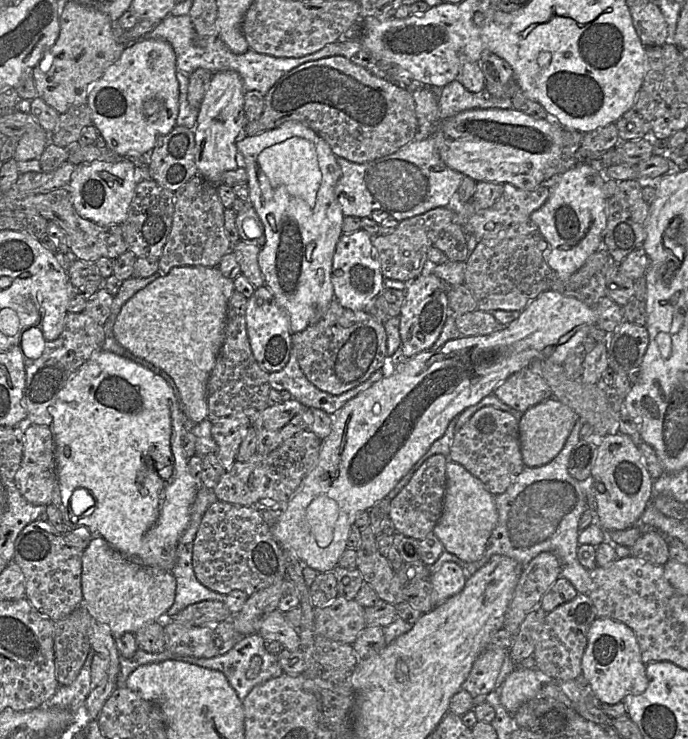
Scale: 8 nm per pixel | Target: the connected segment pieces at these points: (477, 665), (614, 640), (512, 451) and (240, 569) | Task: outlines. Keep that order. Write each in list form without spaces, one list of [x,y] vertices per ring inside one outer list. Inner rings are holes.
[[[509,650],[483,651],[472,665],[472,669],[461,685],[461,689],[473,697],[487,695],[495,690],[496,680]]]
[[[596,618],[590,624],[587,646],[581,661],[581,675],[587,679],[592,695],[599,703],[614,705],[623,702],[628,695],[642,694],[648,686],[645,669],[637,638],[628,626],[611,618]]]
[[[493,406],[480,408],[456,432],[449,461],[465,467],[492,495],[504,493],[525,467],[520,450],[519,421],[509,412]]]
[[[217,500],[205,512],[193,545],[192,564],[196,578],[208,589],[227,595],[233,590],[245,592],[248,596],[285,580],[285,557],[282,547],[270,532],[257,509]]]

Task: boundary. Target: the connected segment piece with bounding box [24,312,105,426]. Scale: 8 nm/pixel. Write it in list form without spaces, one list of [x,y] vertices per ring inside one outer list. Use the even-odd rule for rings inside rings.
[[[68,312],[64,329],[53,341],[46,341],[39,358],[24,356],[26,385],[24,388],[24,405],[27,412],[26,421],[31,424],[50,426],[52,416],[49,406],[68,379],[98,350],[105,340],[104,327],[85,312]]]

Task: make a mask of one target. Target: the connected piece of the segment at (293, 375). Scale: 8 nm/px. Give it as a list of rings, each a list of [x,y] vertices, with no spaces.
[[[292,348],[285,367],[269,373],[269,385],[277,391],[287,390],[292,398],[308,408],[318,408],[329,415],[335,414],[350,399],[369,389],[383,378],[381,369],[357,387],[340,395],[332,395],[315,387],[305,376],[297,360],[296,351]]]

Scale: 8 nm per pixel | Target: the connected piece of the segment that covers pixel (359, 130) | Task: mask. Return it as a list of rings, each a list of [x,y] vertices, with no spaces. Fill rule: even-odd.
[[[344,56],[324,57],[303,63],[281,77],[264,95],[265,107],[261,117],[246,123],[243,133],[254,136],[285,122],[297,121],[323,138],[337,157],[354,163],[366,163],[392,154],[415,139],[417,117],[411,91],[373,75]]]

